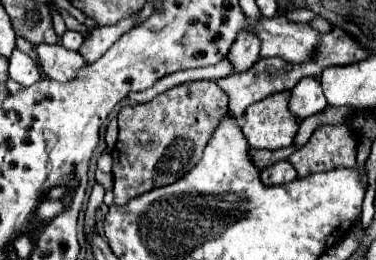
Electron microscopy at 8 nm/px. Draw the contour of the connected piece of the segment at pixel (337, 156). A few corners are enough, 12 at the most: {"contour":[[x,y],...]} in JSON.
{"contour":[[323,125],[287,161],[299,179],[355,167],[349,127]]}

